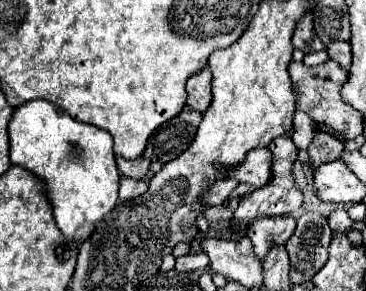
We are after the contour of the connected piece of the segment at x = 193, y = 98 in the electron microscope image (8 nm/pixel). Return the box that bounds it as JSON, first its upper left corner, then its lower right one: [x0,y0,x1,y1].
[187,67,213,113]

